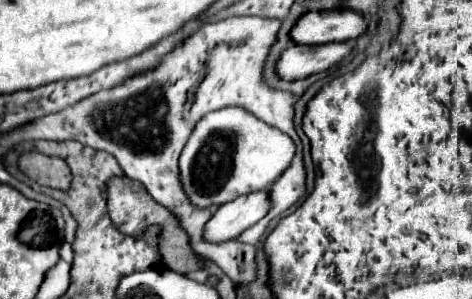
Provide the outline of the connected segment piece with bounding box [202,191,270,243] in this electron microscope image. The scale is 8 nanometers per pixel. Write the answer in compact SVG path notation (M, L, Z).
M258 191L252 195L244 195L216 209L212 219L204 227L204 241L208 243L224 243L236 239L242 231L258 223L270 207L270 199L266 191Z

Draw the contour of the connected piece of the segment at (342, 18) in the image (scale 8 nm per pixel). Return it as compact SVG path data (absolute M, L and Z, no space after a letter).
M334 9L302 15L290 31L290 39L296 45L324 45L350 41L362 35L374 21L368 21L356 11Z

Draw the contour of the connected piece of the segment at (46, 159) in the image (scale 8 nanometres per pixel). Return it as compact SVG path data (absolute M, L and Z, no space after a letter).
M28 151L18 159L20 169L40 185L52 187L52 189L70 189L72 185L72 173L64 159L42 155L38 151Z

